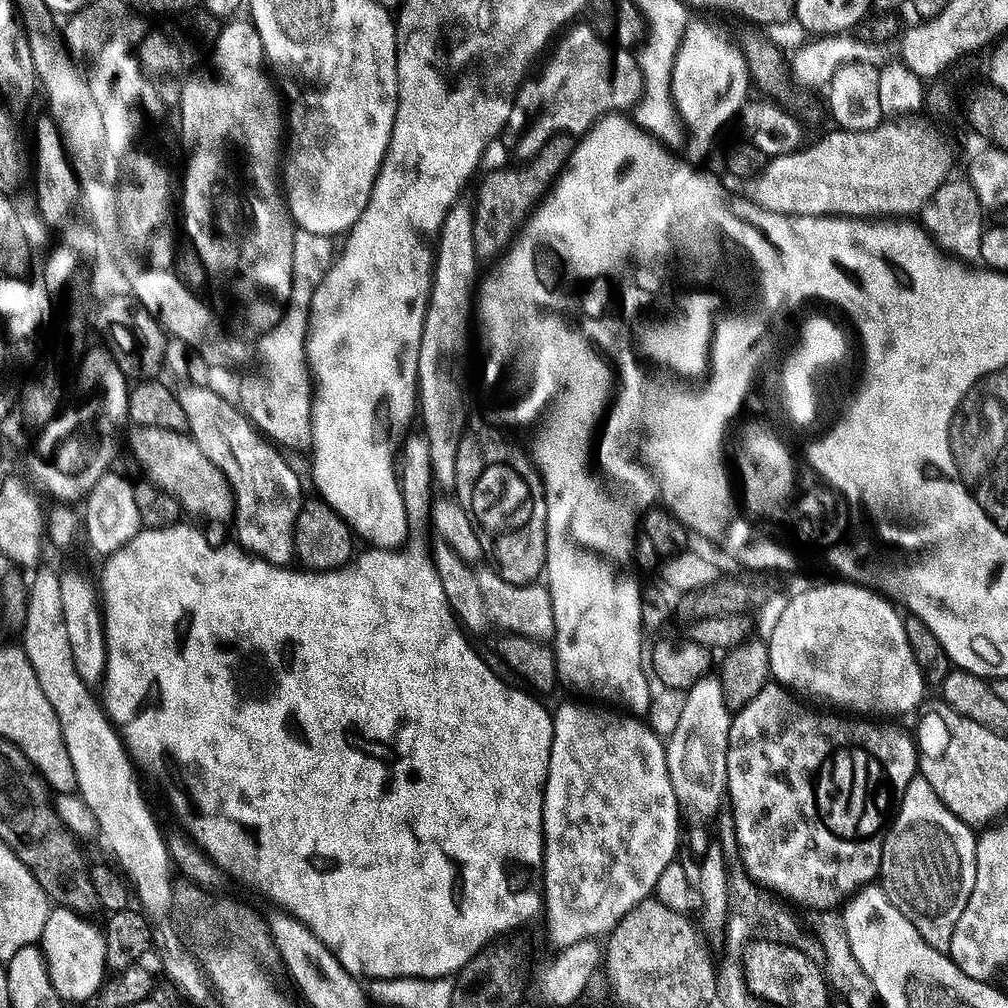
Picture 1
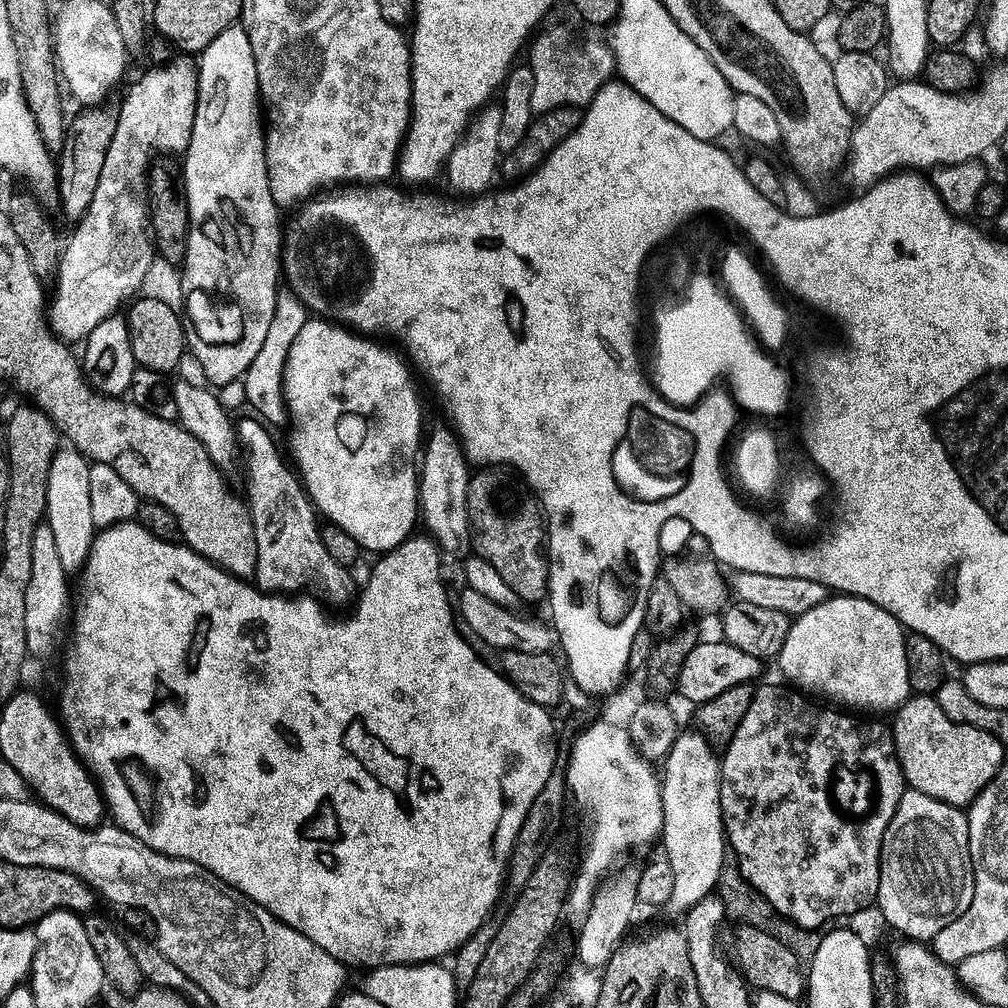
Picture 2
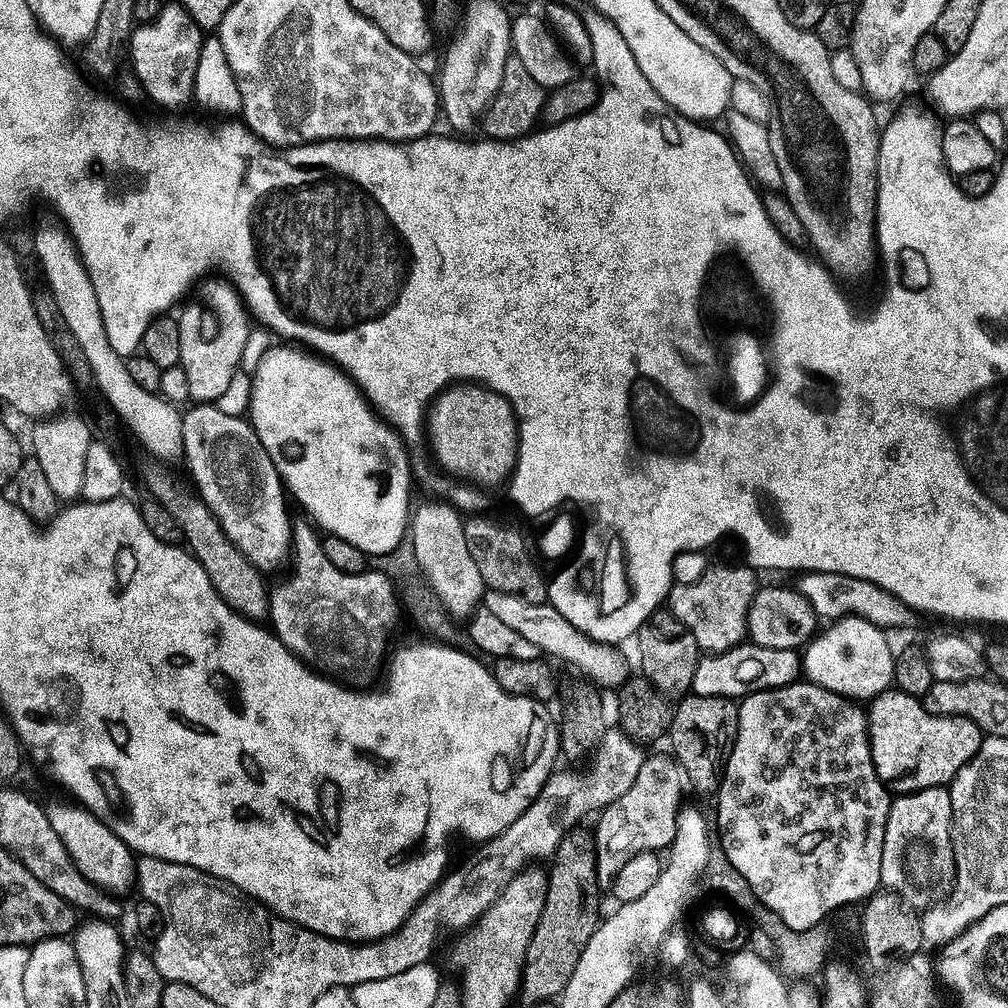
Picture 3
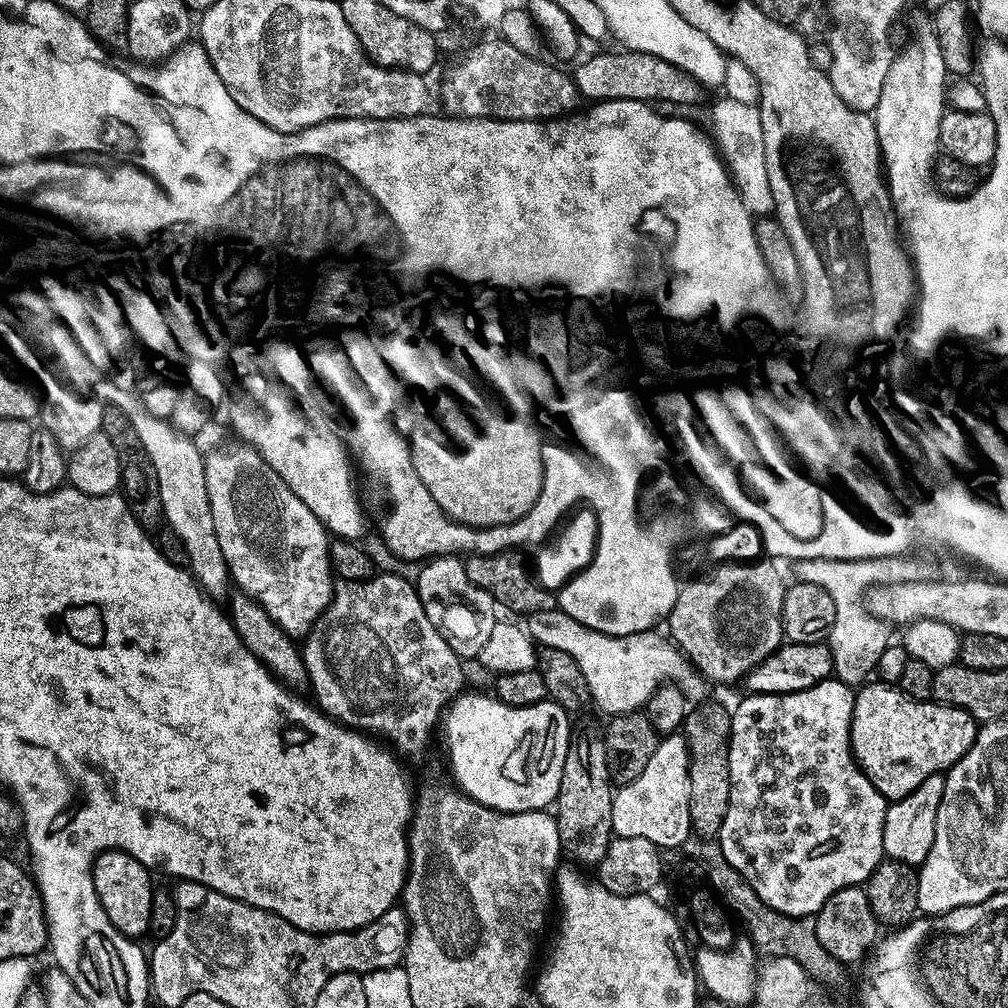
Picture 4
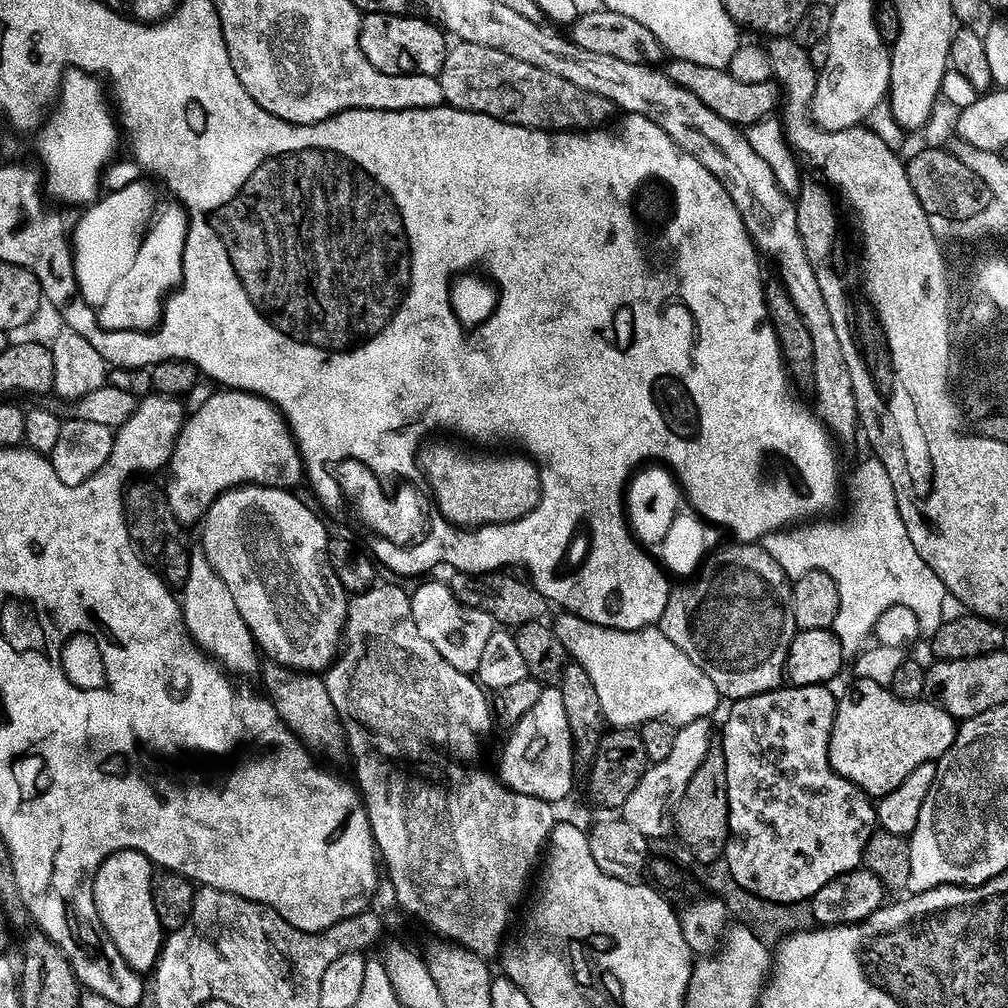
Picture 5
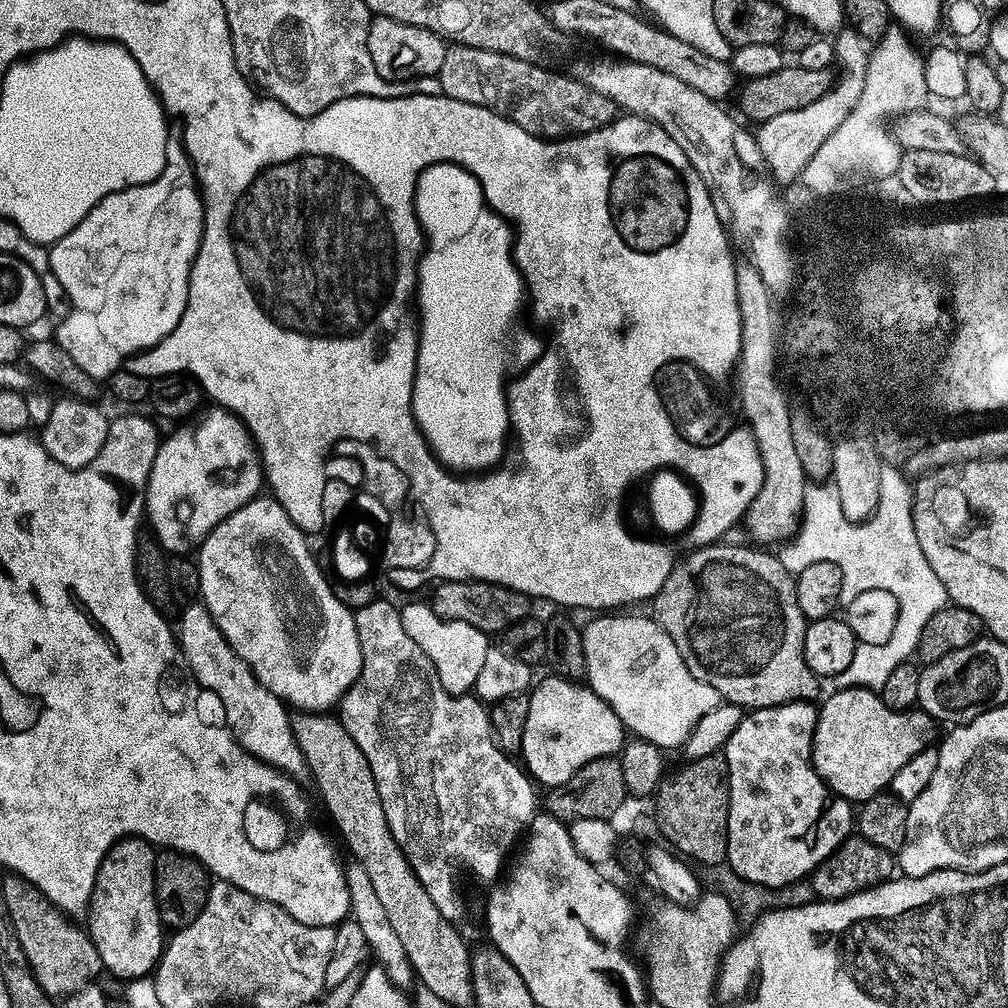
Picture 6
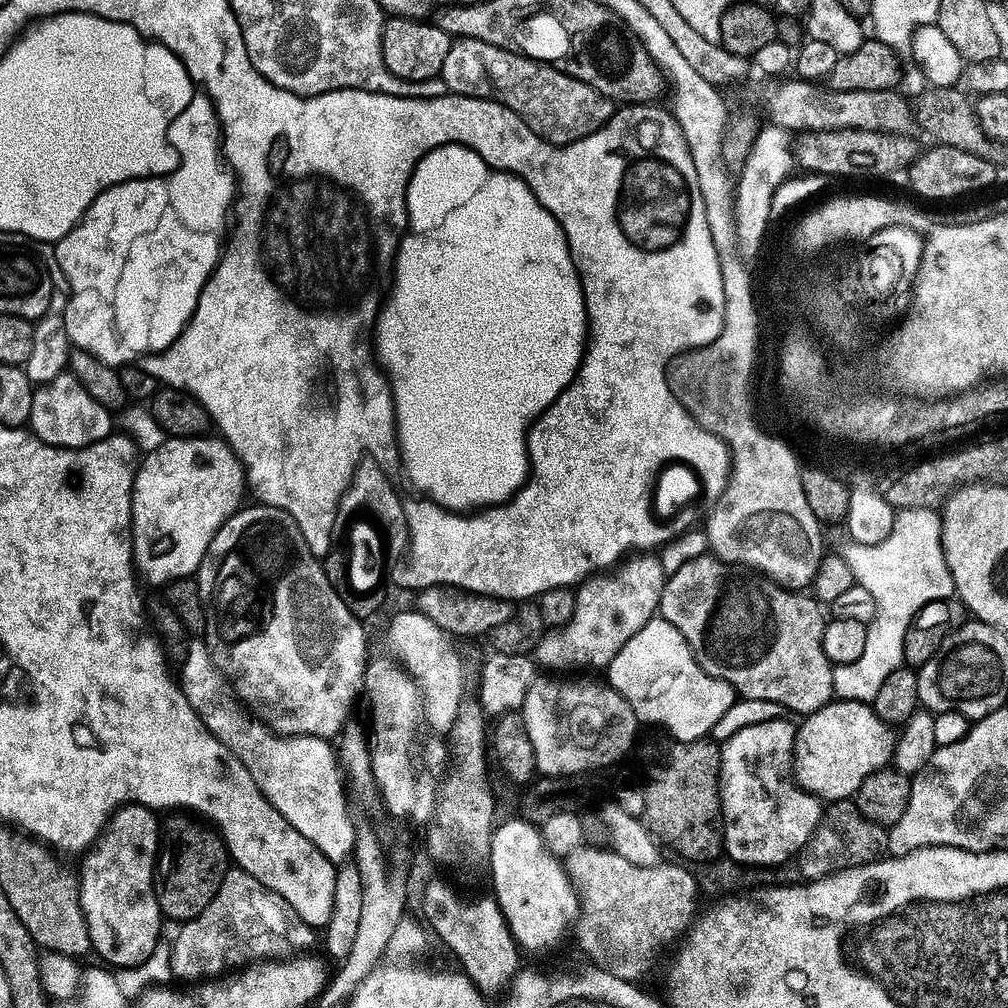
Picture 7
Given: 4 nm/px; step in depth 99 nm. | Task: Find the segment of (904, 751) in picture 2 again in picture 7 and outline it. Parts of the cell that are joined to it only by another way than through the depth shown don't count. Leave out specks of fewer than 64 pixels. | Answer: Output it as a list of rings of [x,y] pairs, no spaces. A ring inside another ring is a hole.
[[[837,699],[799,725],[796,781],[822,802],[851,801],[868,778],[893,763],[897,741],[894,728],[881,720],[871,703]]]

